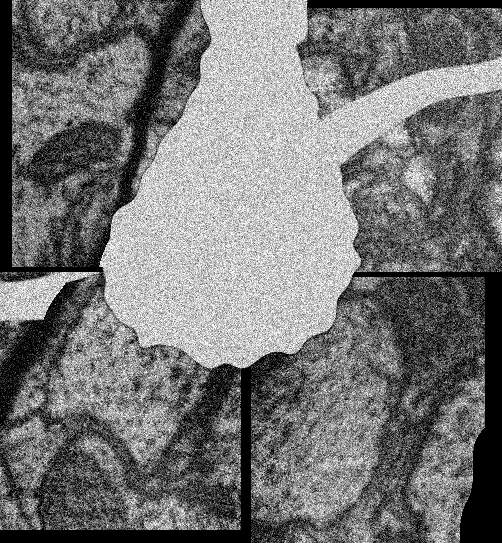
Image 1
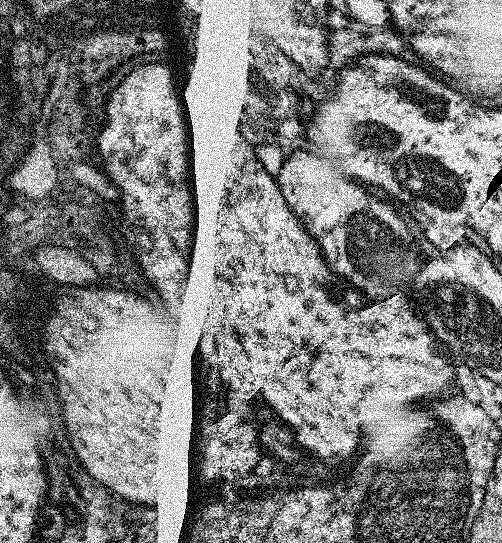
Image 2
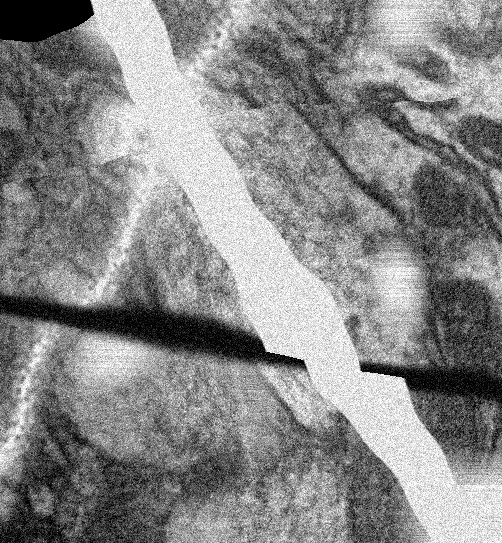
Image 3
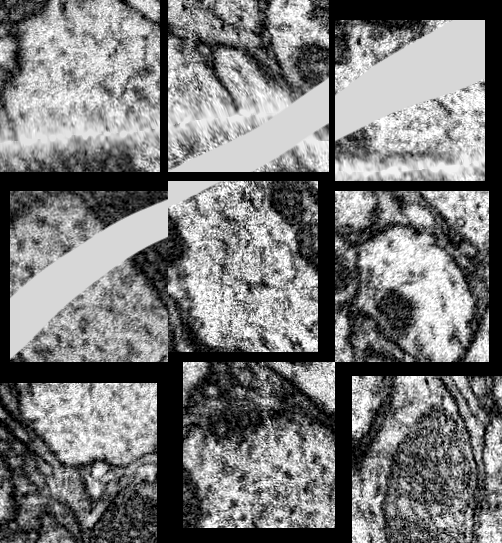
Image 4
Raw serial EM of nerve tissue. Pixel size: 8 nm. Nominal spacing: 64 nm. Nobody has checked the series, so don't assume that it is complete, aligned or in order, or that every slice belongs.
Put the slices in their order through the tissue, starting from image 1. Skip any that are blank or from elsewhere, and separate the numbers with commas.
1, 2, 3, 4

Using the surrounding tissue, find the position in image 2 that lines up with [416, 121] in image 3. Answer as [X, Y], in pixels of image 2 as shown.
[349, 159]

